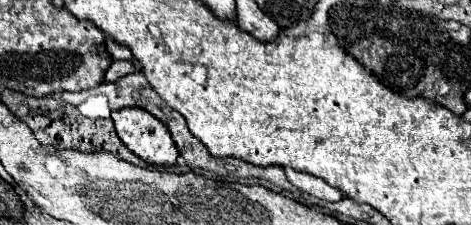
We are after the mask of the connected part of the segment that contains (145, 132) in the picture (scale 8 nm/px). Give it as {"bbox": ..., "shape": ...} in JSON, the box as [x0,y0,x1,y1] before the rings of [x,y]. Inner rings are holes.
{"bbox":[112,108,178,166],"shape":[[[122,108],[112,112],[112,120],[120,140],[148,164],[174,166],[178,162],[178,148],[164,122],[142,108]]]}

